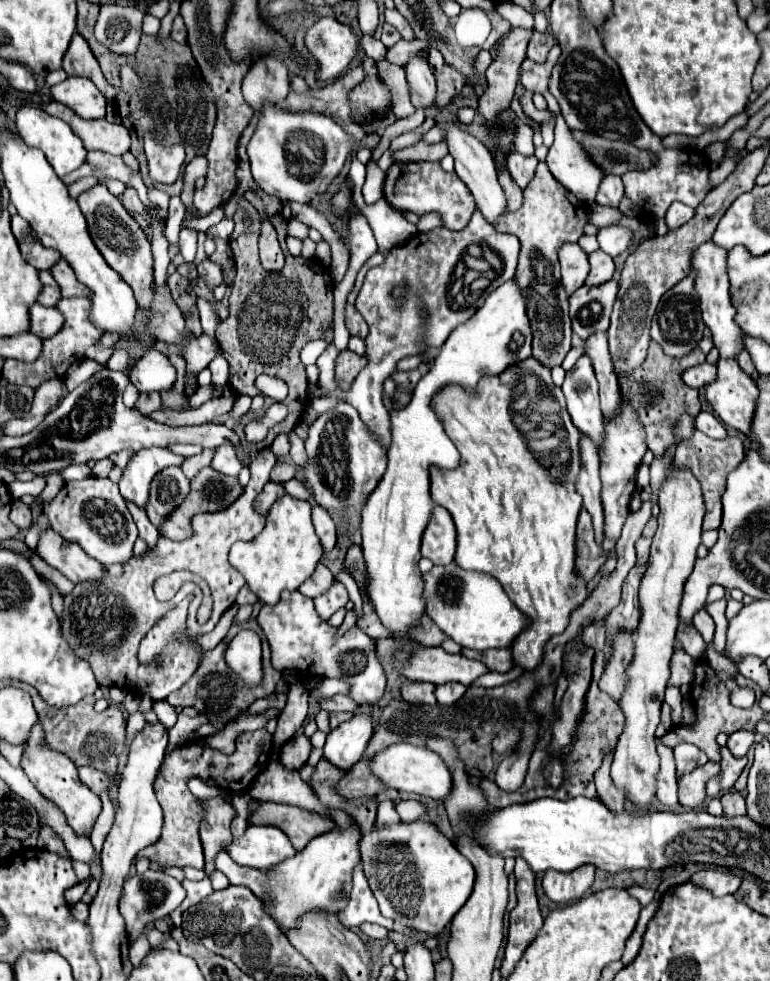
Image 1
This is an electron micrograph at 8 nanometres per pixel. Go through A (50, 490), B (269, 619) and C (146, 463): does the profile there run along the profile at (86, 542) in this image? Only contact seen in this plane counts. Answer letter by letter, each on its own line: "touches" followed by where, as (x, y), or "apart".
A: touches (57, 493)
B: apart
C: touches (121, 494)

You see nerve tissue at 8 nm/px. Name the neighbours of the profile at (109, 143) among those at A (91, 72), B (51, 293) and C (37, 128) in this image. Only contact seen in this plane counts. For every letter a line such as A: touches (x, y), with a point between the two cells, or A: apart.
A: apart
B: apart
C: touches (68, 124)

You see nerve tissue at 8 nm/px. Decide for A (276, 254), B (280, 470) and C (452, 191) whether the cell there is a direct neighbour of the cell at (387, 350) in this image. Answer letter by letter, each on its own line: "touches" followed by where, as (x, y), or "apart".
A: apart
B: apart
C: touches (463, 228)

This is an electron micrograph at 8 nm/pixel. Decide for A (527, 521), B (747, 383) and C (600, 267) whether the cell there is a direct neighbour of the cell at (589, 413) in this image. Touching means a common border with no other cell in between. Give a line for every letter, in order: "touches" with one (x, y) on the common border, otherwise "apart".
A: touches (569, 412)
B: apart
C: apart

